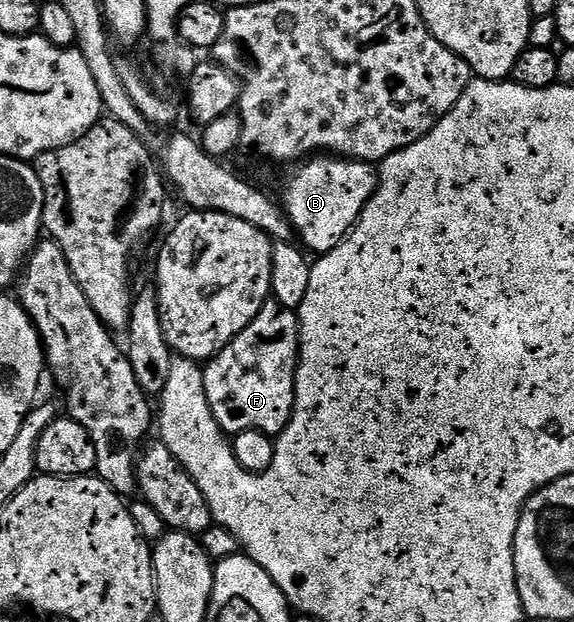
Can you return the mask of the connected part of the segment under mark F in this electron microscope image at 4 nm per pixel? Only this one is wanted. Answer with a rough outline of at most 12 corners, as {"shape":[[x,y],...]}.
{"shape":[[262,309],[205,366],[223,434],[294,414],[297,312]]}

